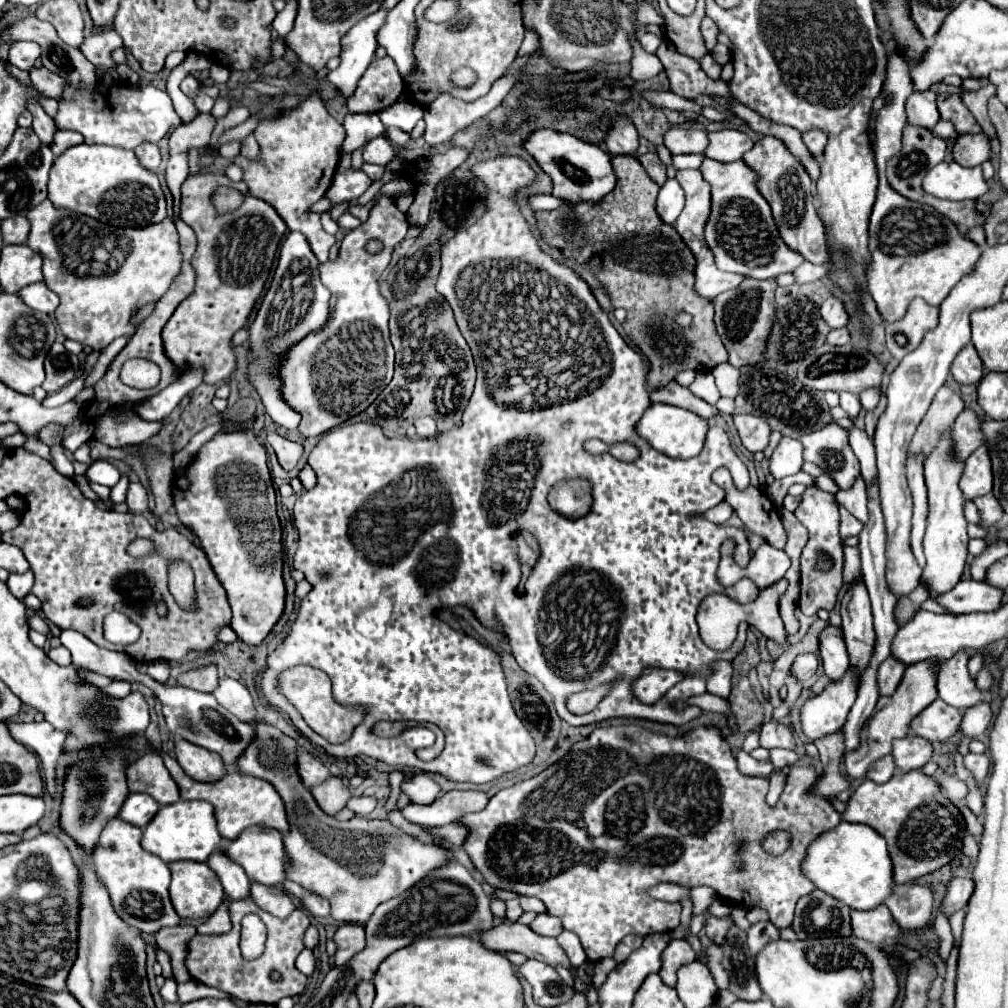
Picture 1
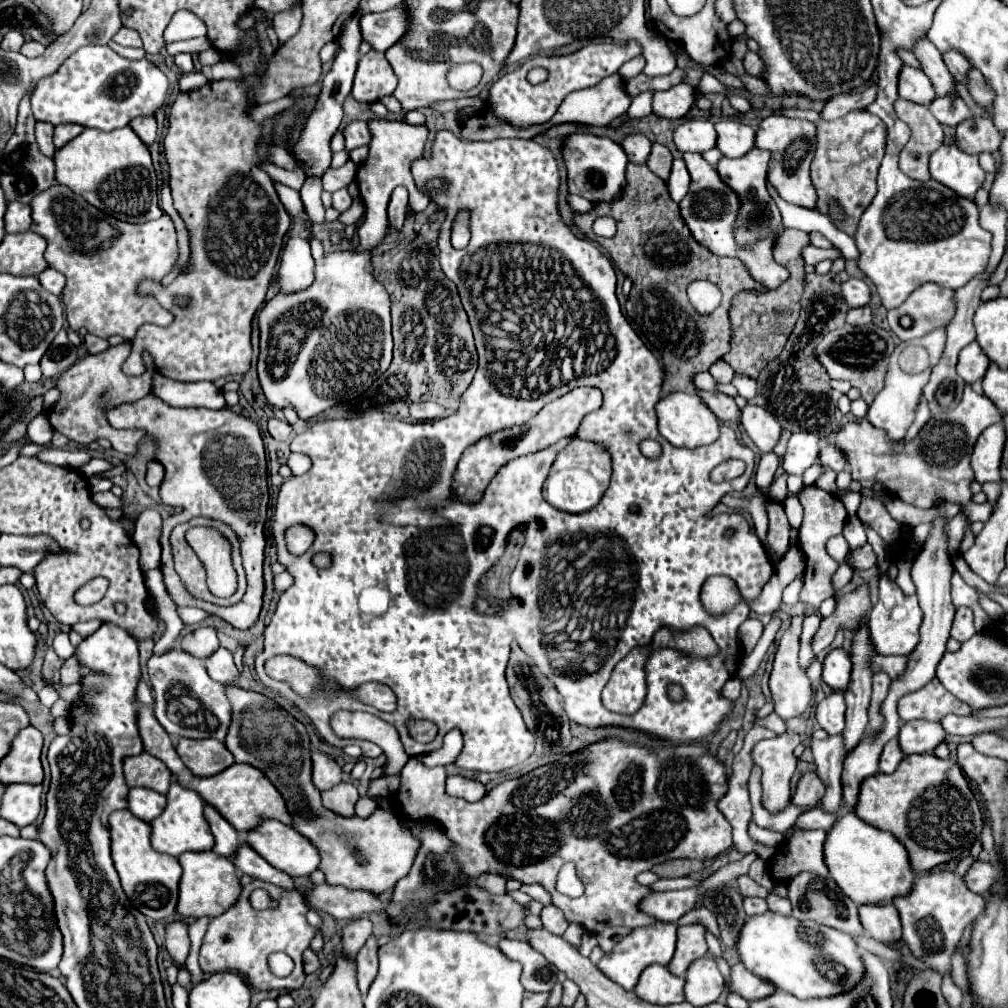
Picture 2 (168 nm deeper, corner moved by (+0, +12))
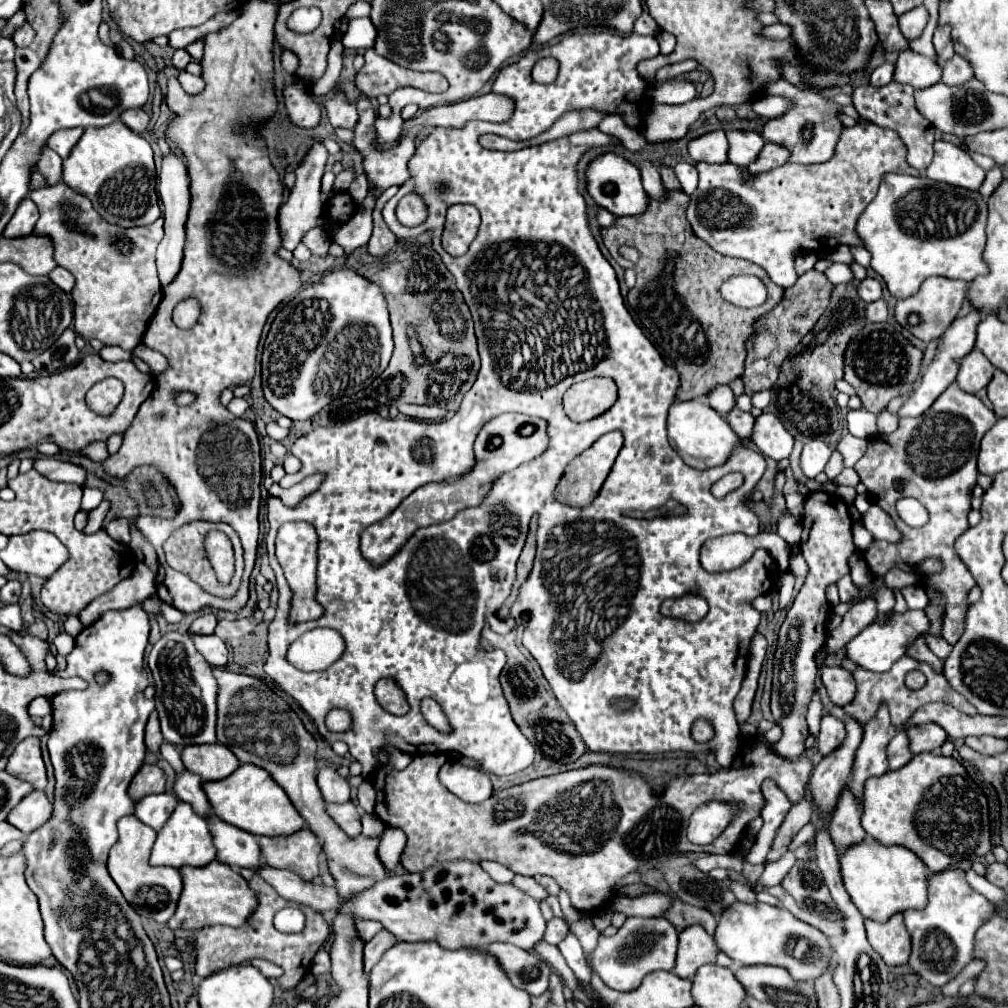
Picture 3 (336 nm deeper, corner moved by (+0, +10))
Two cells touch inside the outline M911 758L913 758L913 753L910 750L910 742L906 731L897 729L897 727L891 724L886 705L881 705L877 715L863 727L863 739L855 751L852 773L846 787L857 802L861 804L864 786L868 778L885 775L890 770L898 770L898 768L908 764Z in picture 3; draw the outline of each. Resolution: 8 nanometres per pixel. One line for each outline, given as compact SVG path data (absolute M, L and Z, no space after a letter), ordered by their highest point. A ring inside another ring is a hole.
M881 705L877 715L863 727L863 739L855 751L852 773L846 784L860 804L868 778L882 776L890 771L886 748L897 732L897 727L891 724L886 705Z
M898 729L897 735L889 741L886 752L890 770L898 770L898 768L911 761L913 753L910 750L910 742L906 731Z

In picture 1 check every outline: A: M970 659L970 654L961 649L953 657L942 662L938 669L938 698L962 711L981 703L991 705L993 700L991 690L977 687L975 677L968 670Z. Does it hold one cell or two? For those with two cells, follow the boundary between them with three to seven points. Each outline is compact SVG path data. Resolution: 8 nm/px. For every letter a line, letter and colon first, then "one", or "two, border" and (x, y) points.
A: one

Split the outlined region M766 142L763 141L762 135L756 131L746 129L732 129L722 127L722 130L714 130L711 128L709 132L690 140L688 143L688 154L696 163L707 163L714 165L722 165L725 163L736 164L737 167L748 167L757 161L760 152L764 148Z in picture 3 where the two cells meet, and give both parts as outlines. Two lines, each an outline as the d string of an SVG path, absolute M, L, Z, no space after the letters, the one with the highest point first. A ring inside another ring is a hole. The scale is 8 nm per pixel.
M726 128L714 130L690 140L688 143L688 154L696 163L707 163L722 165L728 163L729 141Z
M727 127L726 135L729 141L728 163L736 164L737 167L753 165L766 144L762 135L751 131L750 128L732 129Z

